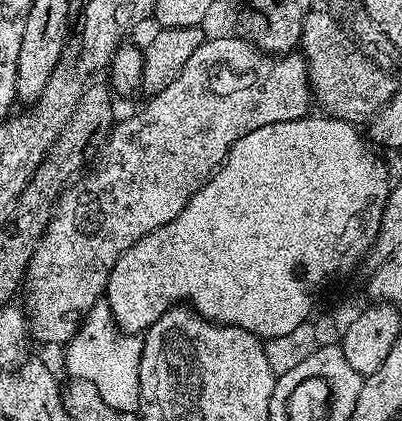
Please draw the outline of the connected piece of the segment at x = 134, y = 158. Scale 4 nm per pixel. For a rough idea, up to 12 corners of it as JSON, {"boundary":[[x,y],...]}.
{"boundary":[[205,38],[60,192],[22,284],[67,345],[120,254],[246,133],[309,114],[299,53]]}

